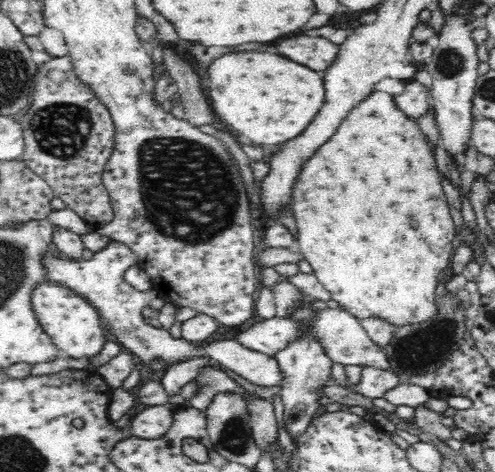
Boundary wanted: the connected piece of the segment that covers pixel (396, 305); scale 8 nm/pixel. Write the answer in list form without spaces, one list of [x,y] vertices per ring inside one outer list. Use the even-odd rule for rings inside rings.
[[[381,89],[380,92],[372,90],[363,101],[348,111],[348,114],[340,122],[340,126],[336,128],[334,136],[326,144],[317,148],[308,161],[304,161],[304,166],[294,180],[292,194],[290,194],[290,209],[294,215],[294,222],[296,222],[296,240],[298,240],[300,254],[310,264],[310,268],[314,270],[314,276],[326,288],[326,292],[330,294],[332,300],[338,302],[342,309],[359,321],[376,319],[390,326],[400,327],[422,324],[426,320],[432,320],[438,314],[435,304],[438,278],[442,276],[442,272],[448,272],[448,265],[453,255],[451,244],[456,235],[456,225],[444,195],[442,176],[437,170],[435,156],[432,156],[432,151],[426,142],[426,136],[422,134],[417,122],[404,116],[398,110],[390,93],[385,93]]]

